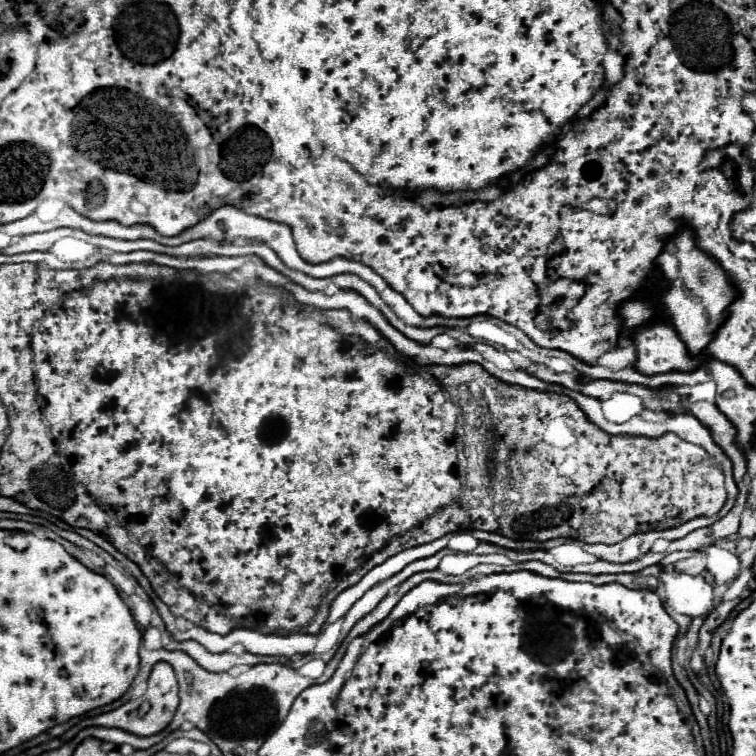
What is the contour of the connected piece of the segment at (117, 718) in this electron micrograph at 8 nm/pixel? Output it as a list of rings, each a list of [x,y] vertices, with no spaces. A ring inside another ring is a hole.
[[[158,662],[152,668],[152,674],[148,678],[148,690],[144,692],[144,696],[140,696],[136,700],[130,700],[130,702],[122,704],[120,708],[116,708],[112,712],[104,712],[104,714],[80,720],[76,726],[70,728],[70,738],[74,738],[82,728],[88,728],[88,726],[110,726],[110,728],[120,728],[120,730],[132,732],[136,736],[152,736],[152,734],[162,732],[172,722],[172,716],[174,716],[176,708],[178,708],[176,674],[174,674],[174,670],[168,662]]]

